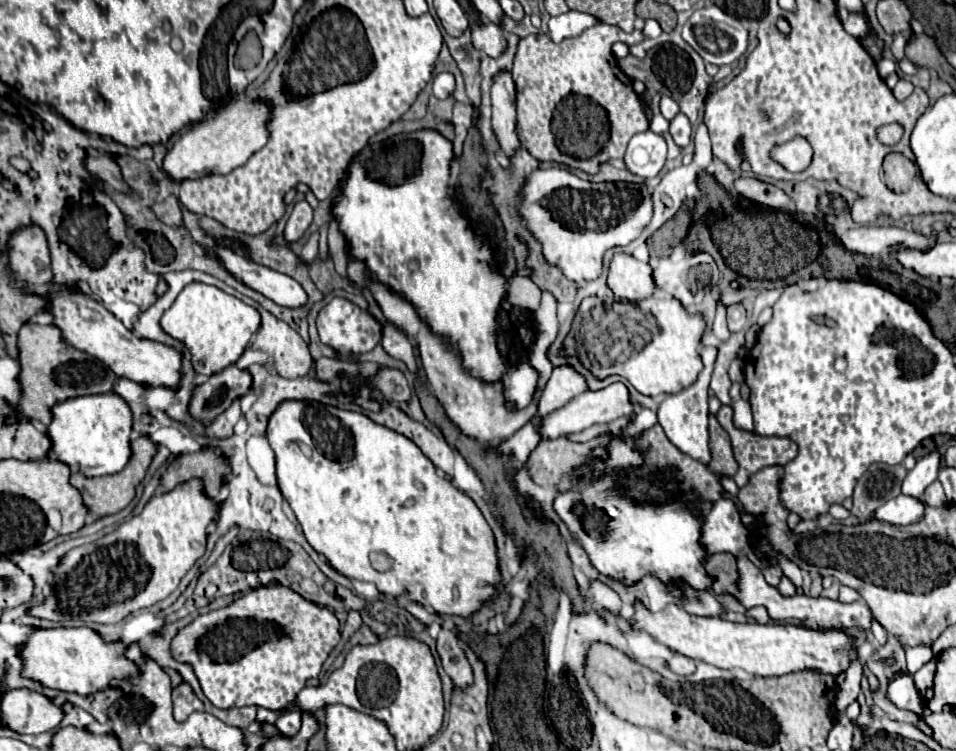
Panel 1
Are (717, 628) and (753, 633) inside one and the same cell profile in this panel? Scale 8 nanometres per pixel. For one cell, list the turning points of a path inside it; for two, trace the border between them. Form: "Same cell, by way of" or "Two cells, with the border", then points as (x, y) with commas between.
Same cell, by way of (735, 633)

